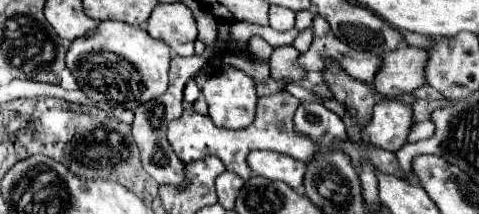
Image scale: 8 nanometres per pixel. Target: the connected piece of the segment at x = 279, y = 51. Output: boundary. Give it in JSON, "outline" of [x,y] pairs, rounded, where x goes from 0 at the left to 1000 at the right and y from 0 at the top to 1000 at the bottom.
{"outline":[[[591,210],[591,220],[578,220],[562,276],[562,304],[566,304],[566,360],[574,379],[591,379],[595,397],[603,388],[624,388],[637,369],[641,332],[620,304],[620,229],[612,210]]]}

